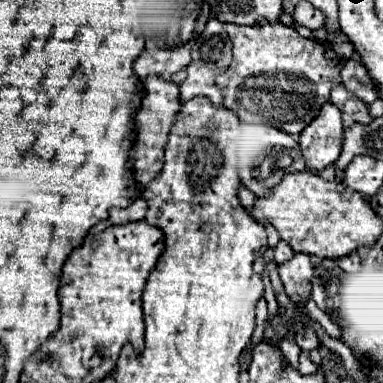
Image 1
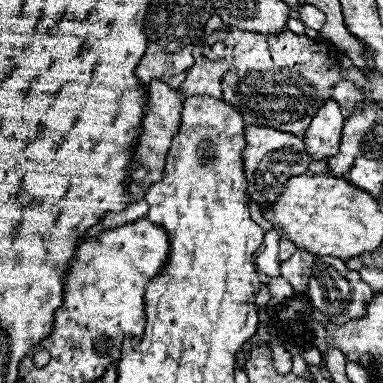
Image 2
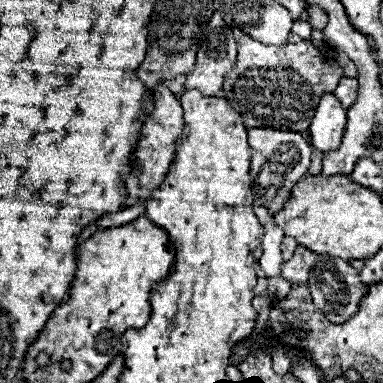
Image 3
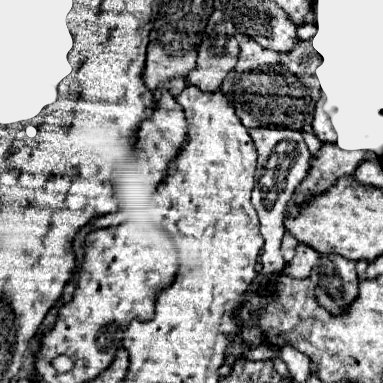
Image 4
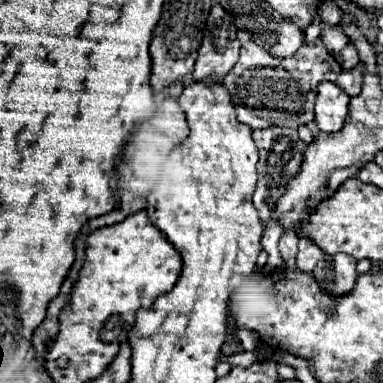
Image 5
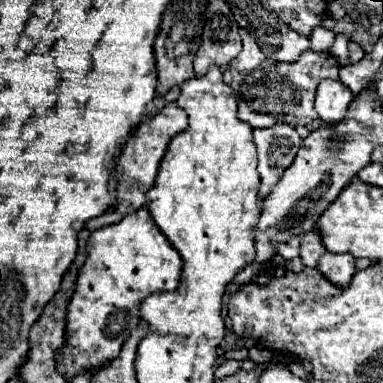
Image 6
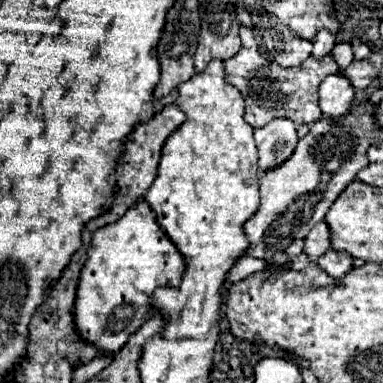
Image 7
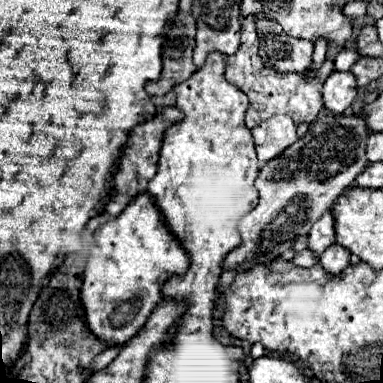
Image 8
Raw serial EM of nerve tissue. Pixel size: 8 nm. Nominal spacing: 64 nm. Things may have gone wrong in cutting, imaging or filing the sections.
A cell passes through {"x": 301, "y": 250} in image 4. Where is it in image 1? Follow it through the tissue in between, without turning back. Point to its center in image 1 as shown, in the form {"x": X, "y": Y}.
{"x": 296, "y": 276}

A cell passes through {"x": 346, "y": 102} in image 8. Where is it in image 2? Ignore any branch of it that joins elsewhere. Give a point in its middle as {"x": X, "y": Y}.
{"x": 323, "y": 140}

